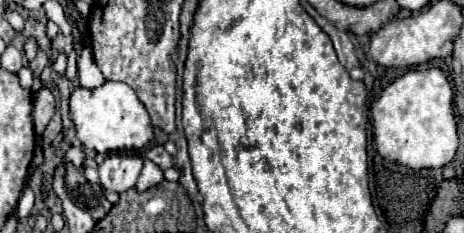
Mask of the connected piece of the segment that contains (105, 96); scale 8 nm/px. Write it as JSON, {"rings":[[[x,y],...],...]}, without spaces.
{"rings":[[[107,81],[105,85],[101,85],[99,89],[93,89],[93,91],[79,87],[71,93],[69,107],[71,107],[71,119],[77,127],[77,137],[85,149],[95,149],[97,153],[113,153],[113,151],[139,153],[153,141],[153,123],[149,121],[149,113],[145,109],[145,105],[141,105],[135,91],[125,83]]]}

